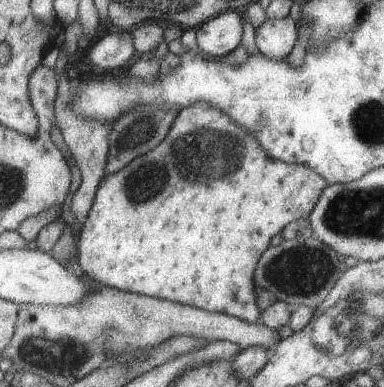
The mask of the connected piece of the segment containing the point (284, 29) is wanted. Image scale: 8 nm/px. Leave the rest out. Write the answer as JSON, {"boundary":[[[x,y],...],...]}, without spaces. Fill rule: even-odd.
{"boundary":[[[267,18],[262,25],[255,28],[255,42],[259,52],[273,59],[287,57],[298,37],[298,23],[292,18]]]}

